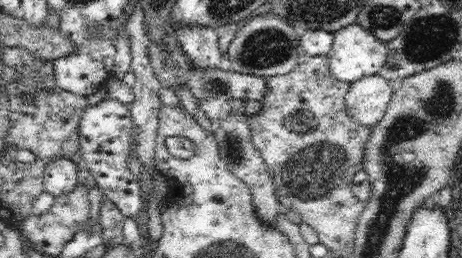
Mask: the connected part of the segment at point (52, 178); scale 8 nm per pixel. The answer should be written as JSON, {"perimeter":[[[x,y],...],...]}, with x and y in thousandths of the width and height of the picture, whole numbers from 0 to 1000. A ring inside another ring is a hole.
{"perimeter":[[[115,616],[95,663],[95,725],[117,764],[154,748],[169,713],[165,640],[152,616]]]}

